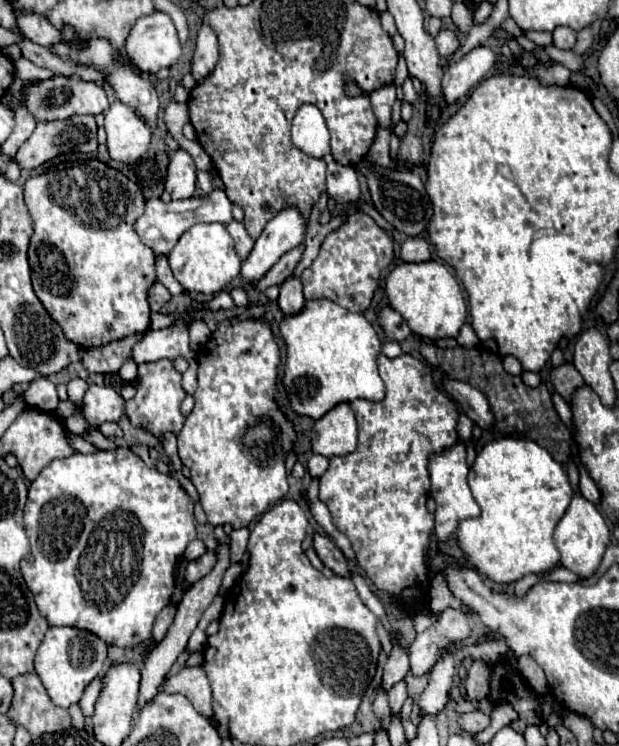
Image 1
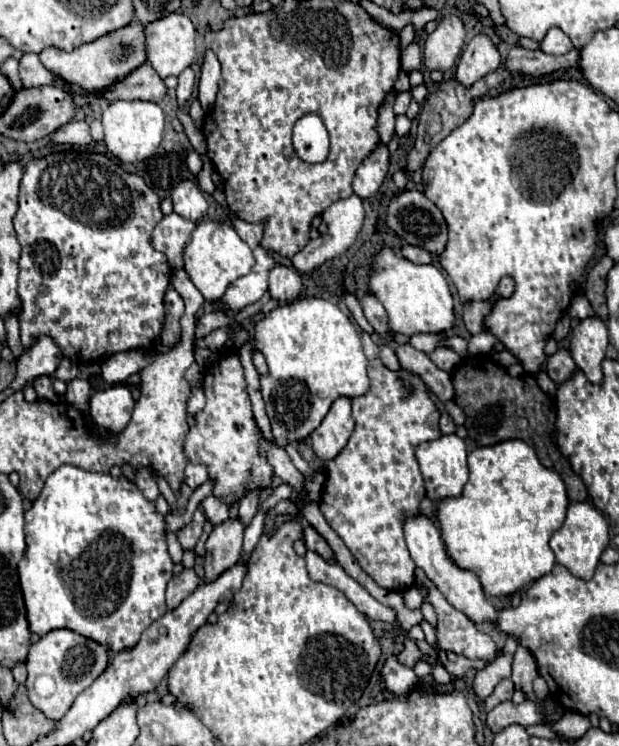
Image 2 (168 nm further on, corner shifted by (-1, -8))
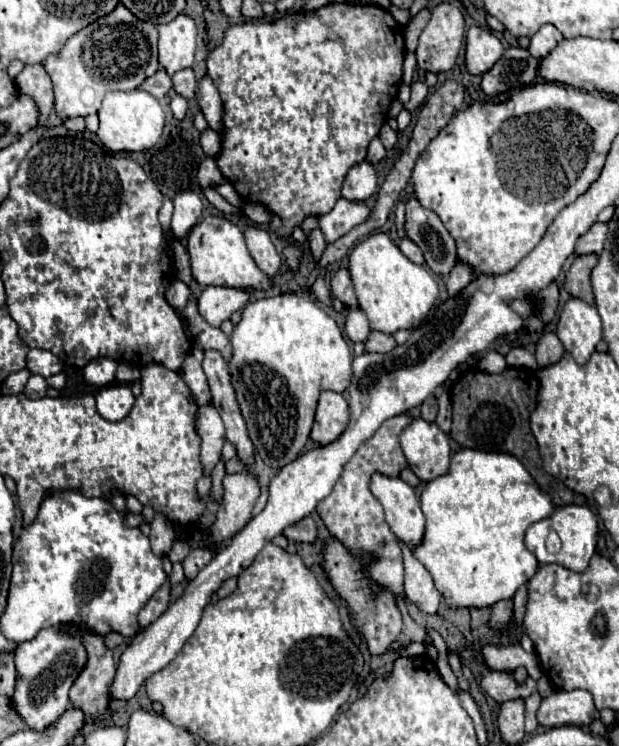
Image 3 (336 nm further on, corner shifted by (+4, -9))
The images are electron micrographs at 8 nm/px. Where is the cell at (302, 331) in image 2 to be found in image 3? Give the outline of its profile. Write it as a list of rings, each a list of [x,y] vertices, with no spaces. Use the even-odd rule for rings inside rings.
[[[279,294],[247,302],[241,310],[239,324],[233,326],[231,346],[233,356],[227,366],[231,384],[237,394],[239,410],[247,422],[249,438],[263,462],[273,470],[279,470],[293,462],[307,444],[319,394],[323,390],[345,392],[351,384],[353,354],[335,320],[329,318],[315,302],[297,294]]]

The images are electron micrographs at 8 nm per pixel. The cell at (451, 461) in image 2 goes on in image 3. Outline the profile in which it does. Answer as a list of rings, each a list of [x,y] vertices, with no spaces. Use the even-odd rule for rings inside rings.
[[[413,418],[413,422],[403,428],[399,442],[409,468],[419,480],[429,482],[449,470],[449,440],[435,422]]]

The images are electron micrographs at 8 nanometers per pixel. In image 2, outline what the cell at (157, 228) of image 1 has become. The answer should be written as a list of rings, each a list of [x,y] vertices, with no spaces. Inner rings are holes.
[[[178,213],[164,215],[158,227],[152,233],[152,247],[162,251],[172,269],[182,269],[182,249],[190,239],[190,233],[196,229],[196,223],[180,217]]]

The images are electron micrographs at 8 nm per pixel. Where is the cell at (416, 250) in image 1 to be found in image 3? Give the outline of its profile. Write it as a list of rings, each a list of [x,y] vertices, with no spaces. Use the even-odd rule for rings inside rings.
[[[401,238],[399,242],[399,250],[415,264],[423,264],[423,252],[419,250],[419,246],[415,242],[411,242],[409,238]]]

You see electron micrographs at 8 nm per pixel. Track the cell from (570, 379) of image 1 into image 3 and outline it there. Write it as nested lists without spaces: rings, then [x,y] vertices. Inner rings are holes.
[[[545,332],[539,342],[537,342],[537,350],[535,350],[535,358],[539,362],[539,368],[545,368],[545,366],[551,366],[555,364],[561,356],[563,356],[565,348],[563,344],[559,342],[557,334],[553,332]]]

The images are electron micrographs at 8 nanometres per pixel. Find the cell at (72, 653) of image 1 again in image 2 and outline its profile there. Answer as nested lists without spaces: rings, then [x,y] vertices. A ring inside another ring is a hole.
[[[56,629],[46,633],[40,641],[30,647],[26,669],[28,669],[28,695],[30,701],[50,719],[58,721],[66,711],[72,707],[74,699],[92,685],[92,681],[106,669],[108,665],[108,651],[70,629]],[[52,687],[52,689],[50,689]],[[46,689],[46,691],[42,691]]]

